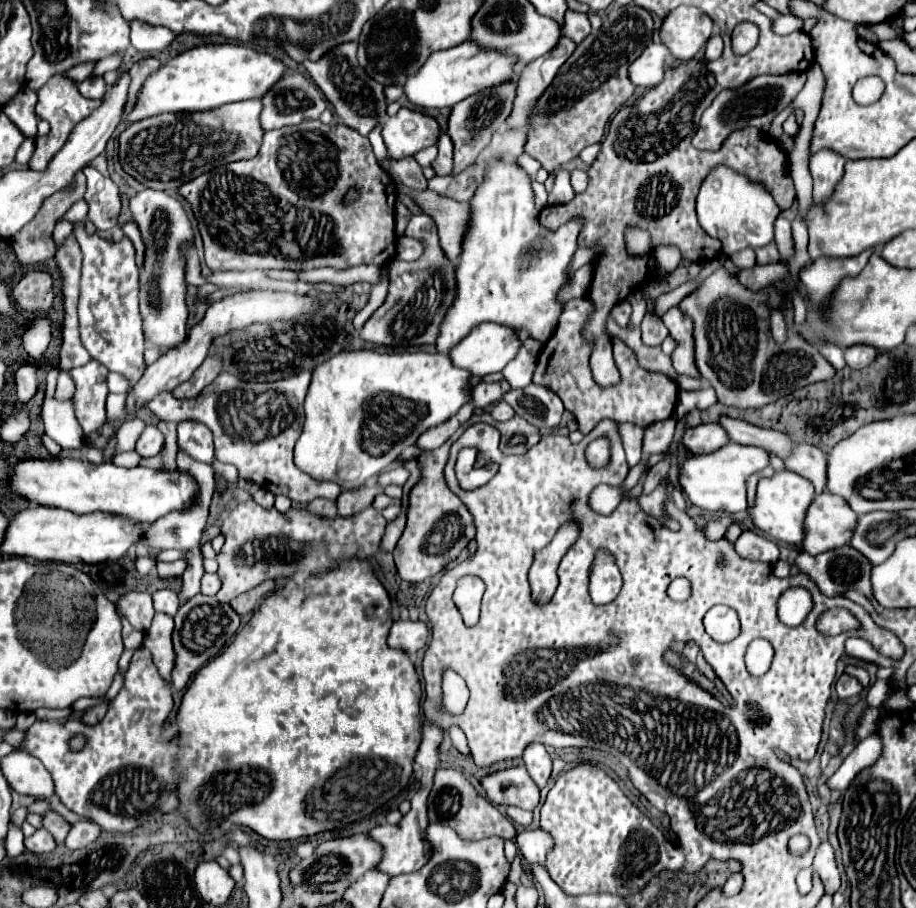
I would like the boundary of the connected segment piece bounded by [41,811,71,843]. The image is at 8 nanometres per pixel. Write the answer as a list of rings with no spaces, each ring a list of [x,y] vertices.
[[[47,811],[47,813],[43,813],[43,825],[41,825],[41,827],[43,827],[43,829],[49,829],[49,831],[53,833],[55,841],[59,841],[59,843],[65,841],[65,837],[67,837],[67,833],[69,833],[69,829],[71,829],[71,825],[67,823],[67,819],[63,819],[57,811]]]

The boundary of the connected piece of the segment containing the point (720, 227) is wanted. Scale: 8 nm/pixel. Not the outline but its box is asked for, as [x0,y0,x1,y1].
[697,167,779,255]

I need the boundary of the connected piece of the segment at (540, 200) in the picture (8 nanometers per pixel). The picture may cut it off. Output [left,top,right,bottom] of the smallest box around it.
[533,181,547,211]

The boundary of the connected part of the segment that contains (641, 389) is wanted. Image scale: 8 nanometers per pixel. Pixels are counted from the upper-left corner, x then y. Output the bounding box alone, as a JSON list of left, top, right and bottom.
[533,297,677,431]

